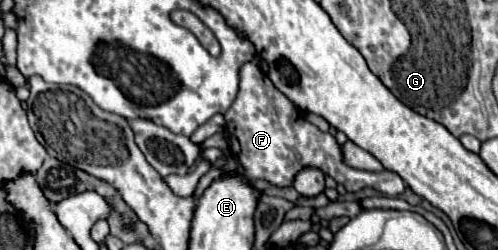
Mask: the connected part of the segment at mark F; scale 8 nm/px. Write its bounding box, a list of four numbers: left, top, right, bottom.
[225,61,405,197]

